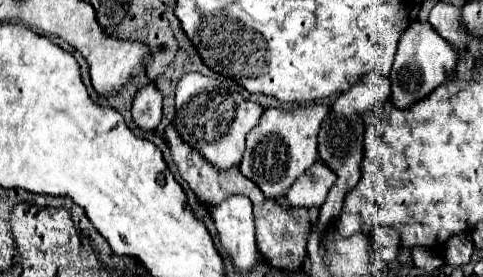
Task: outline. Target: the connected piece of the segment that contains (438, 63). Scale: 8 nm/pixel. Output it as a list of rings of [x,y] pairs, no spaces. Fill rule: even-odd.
[[[413,22],[399,40],[399,50],[389,74],[391,80],[391,102],[397,108],[409,108],[411,104],[429,96],[437,86],[449,80],[455,72],[457,54],[453,44],[445,40],[429,22]]]

